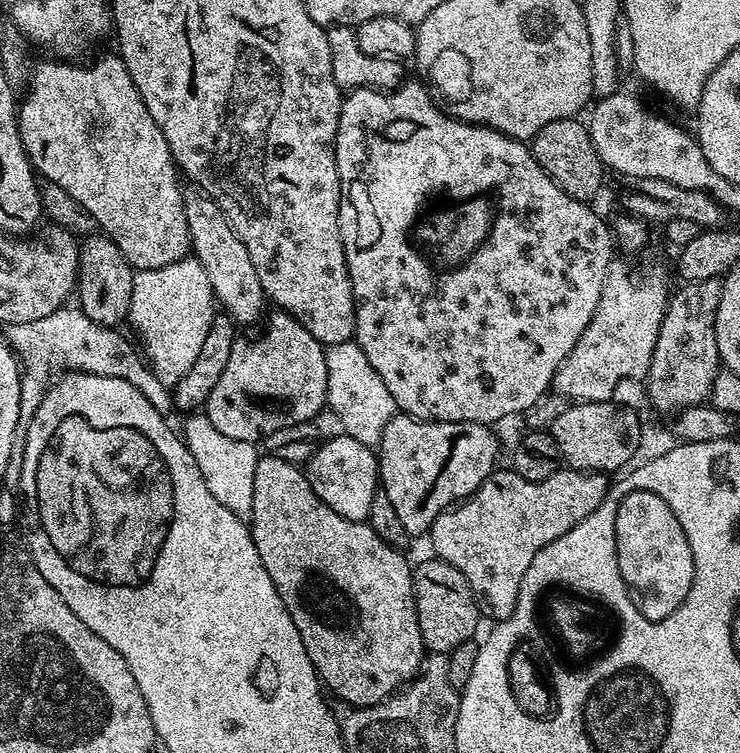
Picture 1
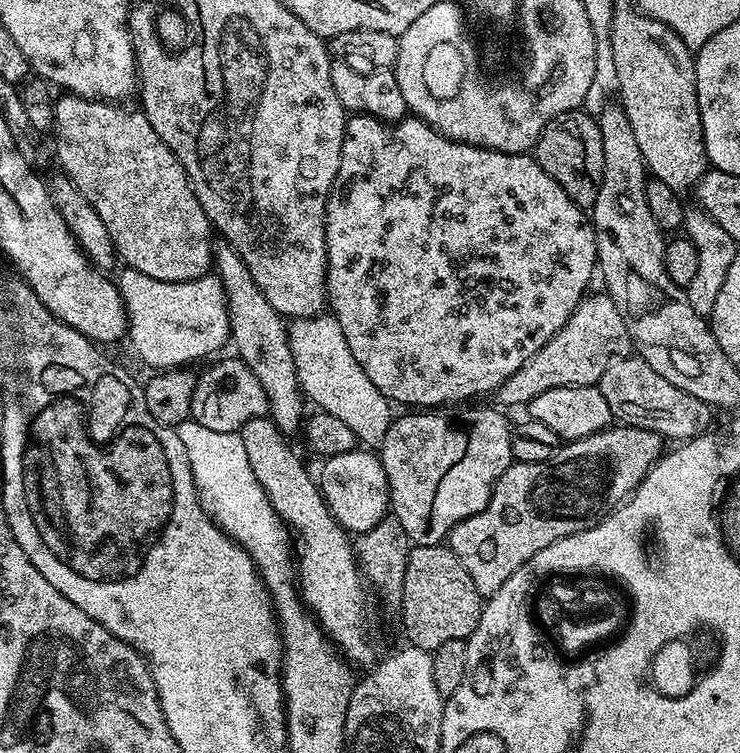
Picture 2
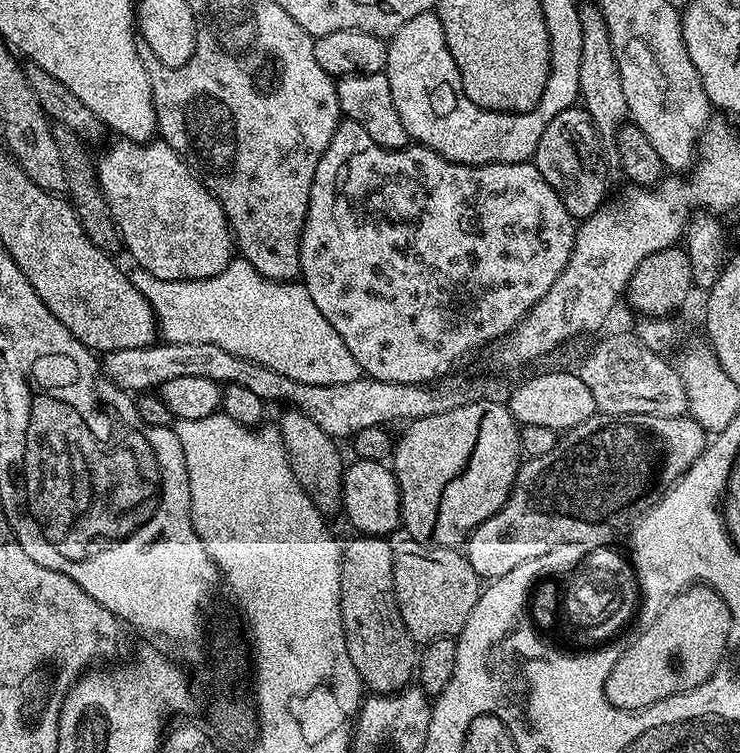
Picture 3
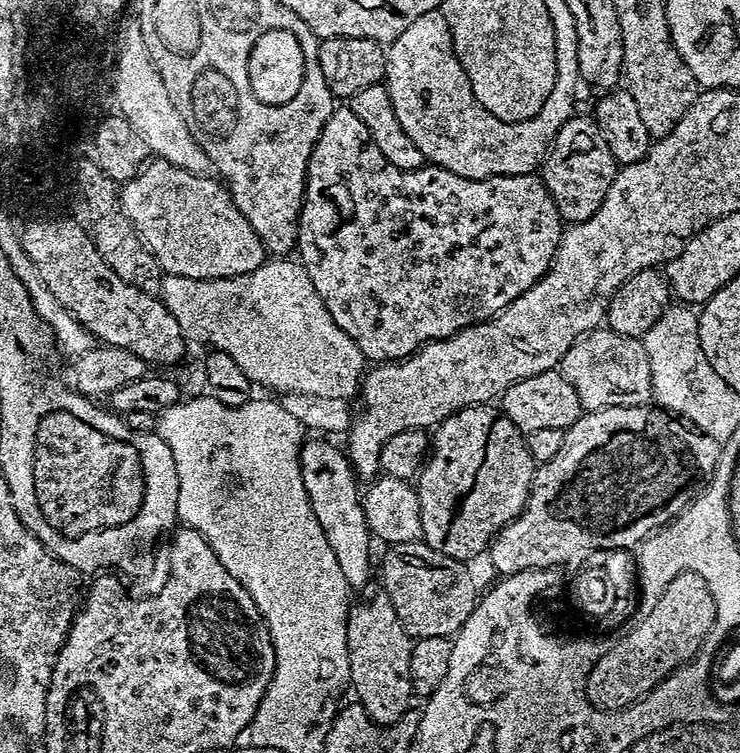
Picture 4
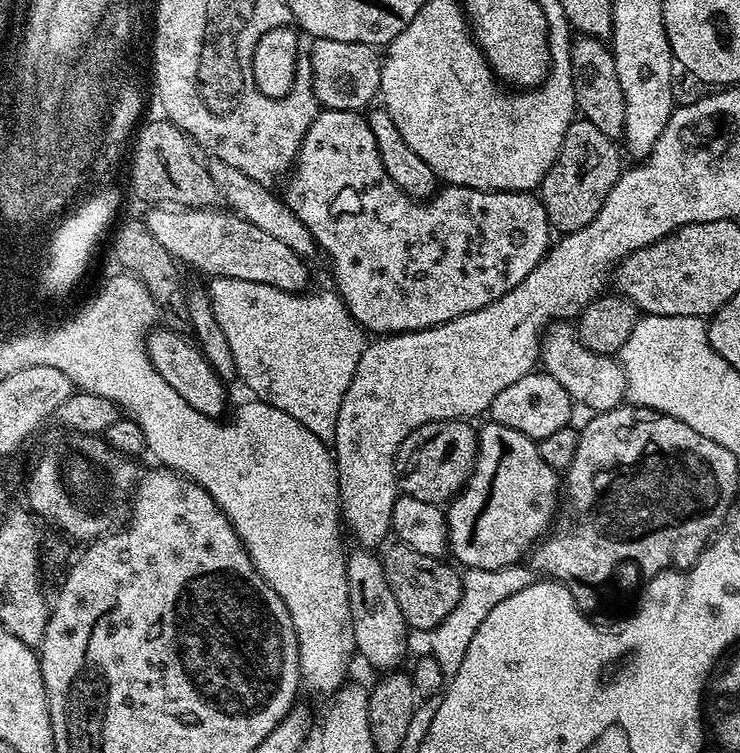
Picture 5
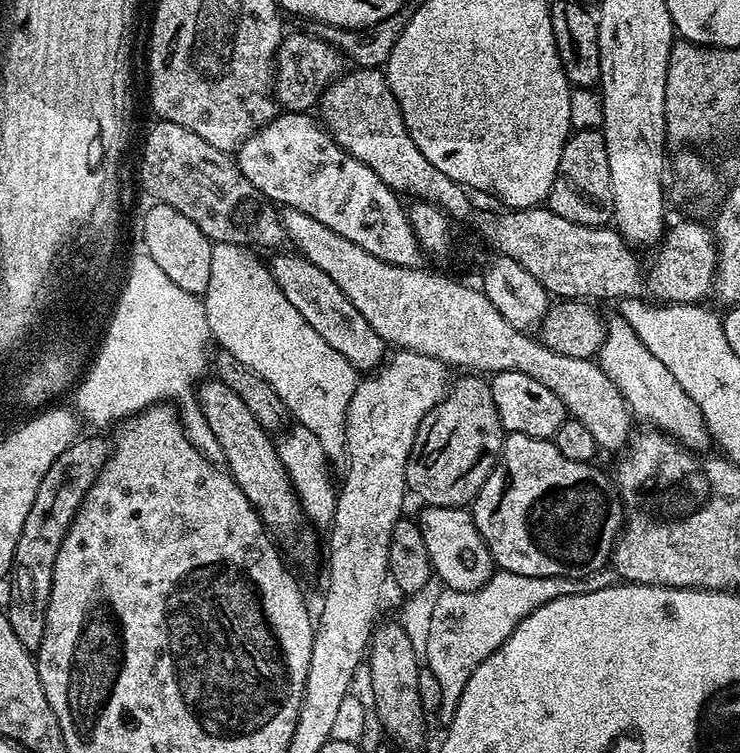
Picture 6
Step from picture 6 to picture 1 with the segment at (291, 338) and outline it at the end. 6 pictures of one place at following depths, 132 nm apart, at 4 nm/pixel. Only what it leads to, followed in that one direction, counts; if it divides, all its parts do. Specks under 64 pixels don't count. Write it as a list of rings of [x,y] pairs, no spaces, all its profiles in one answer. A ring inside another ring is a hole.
[[[185,258],[170,266],[162,266],[145,272],[137,271],[134,275],[134,290],[130,294],[130,310],[128,320],[136,327],[140,335],[143,355],[156,377],[170,390],[194,366],[194,358],[198,358],[198,350],[202,350],[202,342],[206,342],[206,334],[210,330],[210,322],[214,315],[214,297],[212,287],[206,278],[206,270],[194,258]],[[352,340],[331,345],[326,351],[326,374],[328,375],[328,403],[334,415],[340,419],[343,435],[354,438],[369,446],[380,443],[382,430],[386,430],[386,422],[397,415],[398,409],[394,398],[390,398],[390,390],[386,390],[386,382],[366,362],[366,354]]]

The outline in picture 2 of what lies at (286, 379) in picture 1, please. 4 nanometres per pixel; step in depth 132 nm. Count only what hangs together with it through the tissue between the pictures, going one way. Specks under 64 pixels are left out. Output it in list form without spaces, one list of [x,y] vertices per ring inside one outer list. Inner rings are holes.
[[[238,358],[220,360],[209,372],[200,372],[194,398],[191,419],[202,426],[219,432],[239,433],[241,426],[259,416],[268,416],[268,399],[262,382]]]

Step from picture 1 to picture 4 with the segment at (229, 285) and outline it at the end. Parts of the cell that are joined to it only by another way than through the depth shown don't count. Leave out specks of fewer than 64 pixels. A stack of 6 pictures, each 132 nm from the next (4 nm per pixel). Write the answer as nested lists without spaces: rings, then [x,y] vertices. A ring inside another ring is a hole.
[[[308,438],[304,441],[304,447],[300,450],[300,469],[302,470],[302,482],[306,486],[306,494],[310,498],[310,506],[314,510],[314,518],[318,518],[318,526],[326,534],[326,542],[330,542],[330,550],[334,550],[334,558],[338,558],[338,567],[342,570],[342,578],[346,578],[349,589],[364,588],[374,576],[374,564],[372,568],[372,544],[374,537],[368,531],[366,514],[362,503],[362,492],[358,485],[358,478],[352,470],[352,464],[343,451],[340,452],[331,444],[328,438]]]

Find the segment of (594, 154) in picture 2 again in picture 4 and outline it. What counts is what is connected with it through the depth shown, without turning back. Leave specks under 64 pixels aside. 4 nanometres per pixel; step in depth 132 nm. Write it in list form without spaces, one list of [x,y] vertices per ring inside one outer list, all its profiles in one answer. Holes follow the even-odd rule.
[[[576,114],[560,127],[548,149],[542,165],[542,179],[550,198],[554,198],[561,221],[574,225],[590,218],[594,210],[602,206],[617,171],[614,154],[610,154],[610,146],[606,146],[606,138],[602,138],[602,130],[598,130],[595,119],[588,117],[587,120]]]

